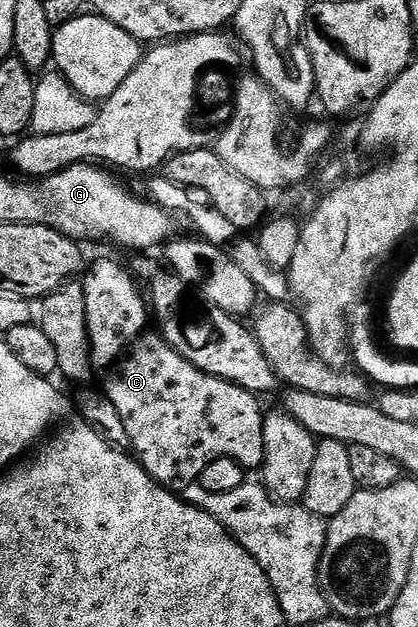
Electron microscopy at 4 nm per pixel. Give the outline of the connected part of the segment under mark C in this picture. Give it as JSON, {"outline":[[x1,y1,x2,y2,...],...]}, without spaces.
{"outline":[[98,259,91,267,89,264,81,284,96,379,102,382,101,394,116,405,120,421,124,421,124,429,130,438,130,447,142,468,161,487,175,493,185,492,188,485,197,483,200,473,204,473,204,469,217,459,228,458,247,469,261,468,266,420,263,400,248,389,240,389,240,385,232,385,196,369,192,361,170,347,152,322,148,299,139,280,127,268,126,271,114,259]]}

